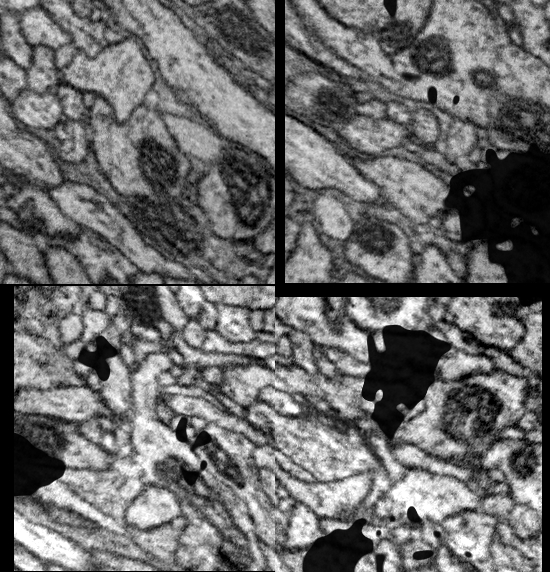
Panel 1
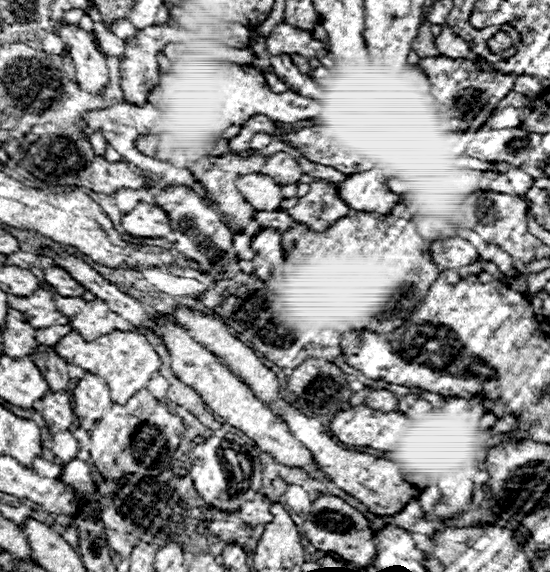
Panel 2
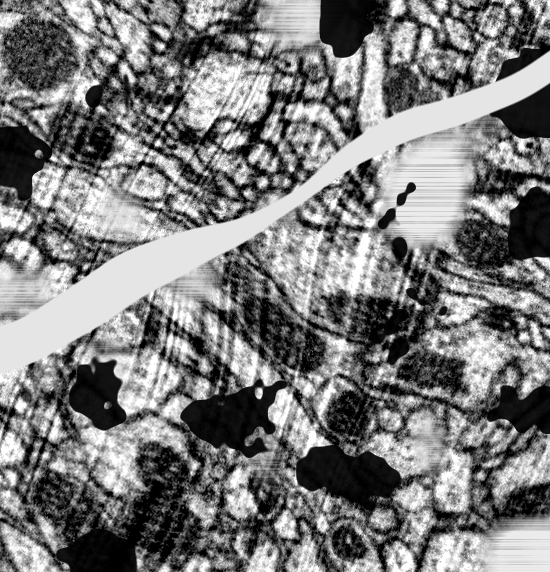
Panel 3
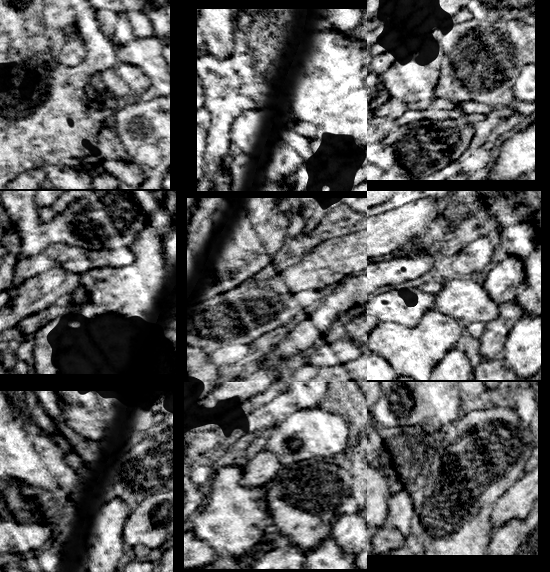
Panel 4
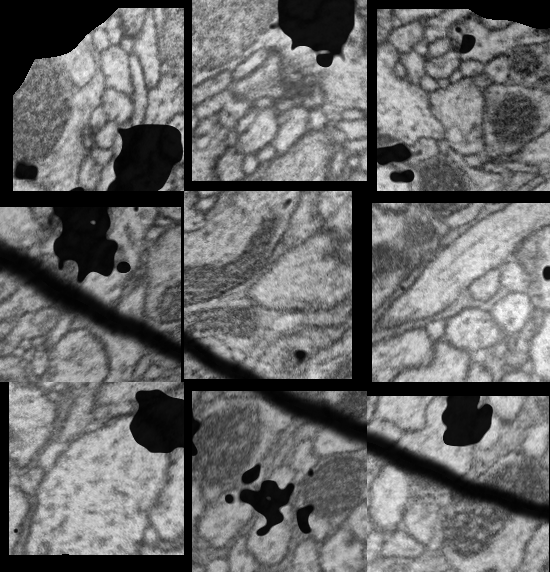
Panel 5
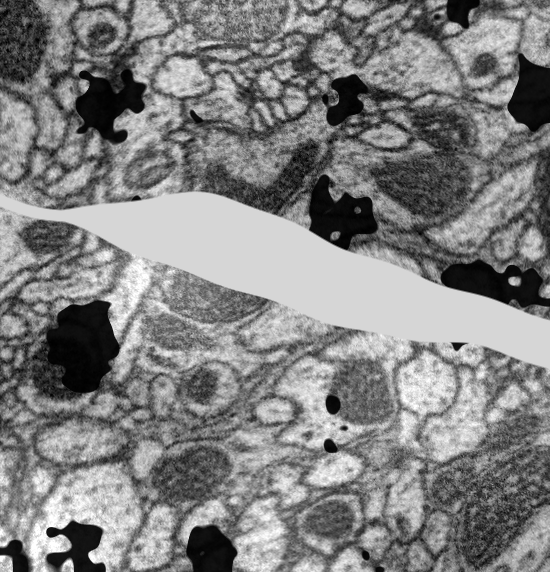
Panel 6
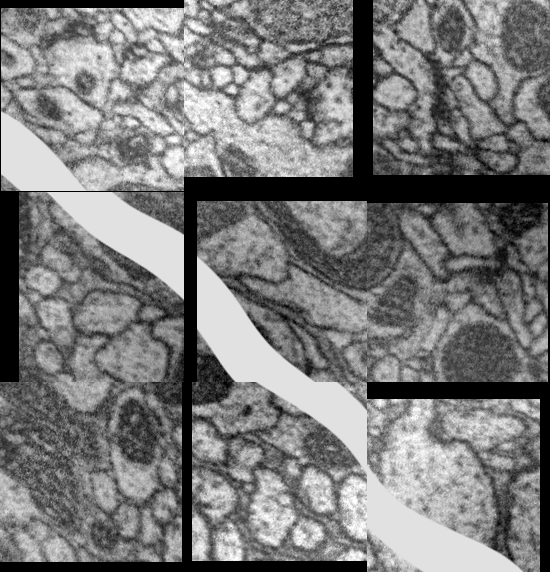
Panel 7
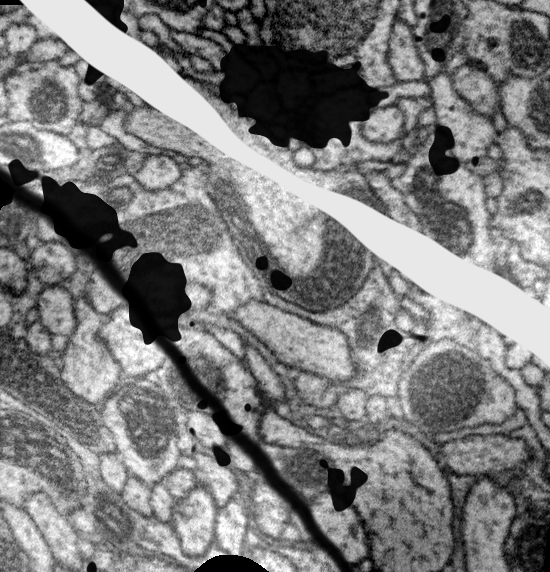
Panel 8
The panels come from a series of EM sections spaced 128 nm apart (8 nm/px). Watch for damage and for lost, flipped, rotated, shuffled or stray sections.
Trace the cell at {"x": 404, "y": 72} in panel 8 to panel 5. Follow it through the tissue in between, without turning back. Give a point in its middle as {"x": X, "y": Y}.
{"x": 145, "y": 44}

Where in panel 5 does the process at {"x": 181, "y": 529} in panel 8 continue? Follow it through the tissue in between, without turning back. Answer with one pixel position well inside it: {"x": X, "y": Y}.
{"x": 340, "y": 557}

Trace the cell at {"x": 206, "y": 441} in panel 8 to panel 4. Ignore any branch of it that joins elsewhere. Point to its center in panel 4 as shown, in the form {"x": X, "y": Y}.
{"x": 317, "y": 432}

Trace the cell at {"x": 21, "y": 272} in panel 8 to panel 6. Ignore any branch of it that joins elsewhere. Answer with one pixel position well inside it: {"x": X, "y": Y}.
{"x": 549, "y": 291}

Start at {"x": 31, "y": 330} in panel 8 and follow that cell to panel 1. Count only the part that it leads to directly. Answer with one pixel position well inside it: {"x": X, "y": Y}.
{"x": 70, "y": 140}

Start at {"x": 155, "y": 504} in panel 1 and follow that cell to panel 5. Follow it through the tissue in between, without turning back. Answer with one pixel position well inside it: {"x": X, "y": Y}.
{"x": 390, "y": 186}

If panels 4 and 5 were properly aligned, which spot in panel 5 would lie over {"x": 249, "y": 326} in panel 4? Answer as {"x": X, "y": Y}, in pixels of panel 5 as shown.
{"x": 262, "y": 333}

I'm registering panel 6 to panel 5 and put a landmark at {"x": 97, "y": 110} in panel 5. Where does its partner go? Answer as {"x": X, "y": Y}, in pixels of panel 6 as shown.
{"x": 77, "y": 43}

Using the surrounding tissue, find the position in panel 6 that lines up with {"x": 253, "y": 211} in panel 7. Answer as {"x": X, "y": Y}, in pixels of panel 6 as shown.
{"x": 325, "y": 162}

